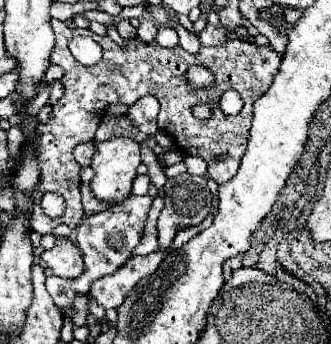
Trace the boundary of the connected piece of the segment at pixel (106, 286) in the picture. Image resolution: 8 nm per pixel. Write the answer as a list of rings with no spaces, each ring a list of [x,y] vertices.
[[[154,251],[146,257],[134,257],[126,265],[122,265],[116,273],[100,277],[92,283],[90,295],[98,301],[100,307],[104,309],[116,309],[122,305],[126,295],[134,289],[134,285],[154,273],[154,269],[162,263],[164,251]]]

